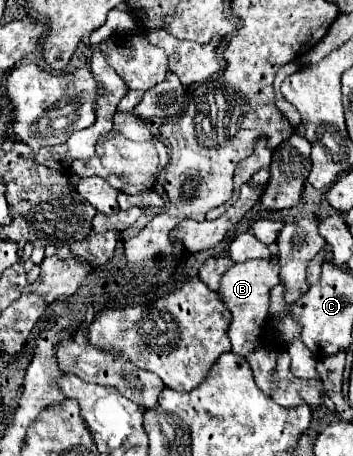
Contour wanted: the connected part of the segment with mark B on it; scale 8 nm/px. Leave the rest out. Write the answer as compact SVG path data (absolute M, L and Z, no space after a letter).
M261 259L235 263L221 277L221 289L217 293L233 315L229 331L227 331L231 345L233 345L233 353L247 357L247 353L253 353L255 349L263 347L263 325L269 315L269 291L277 283L279 283L277 261L261 261Z

